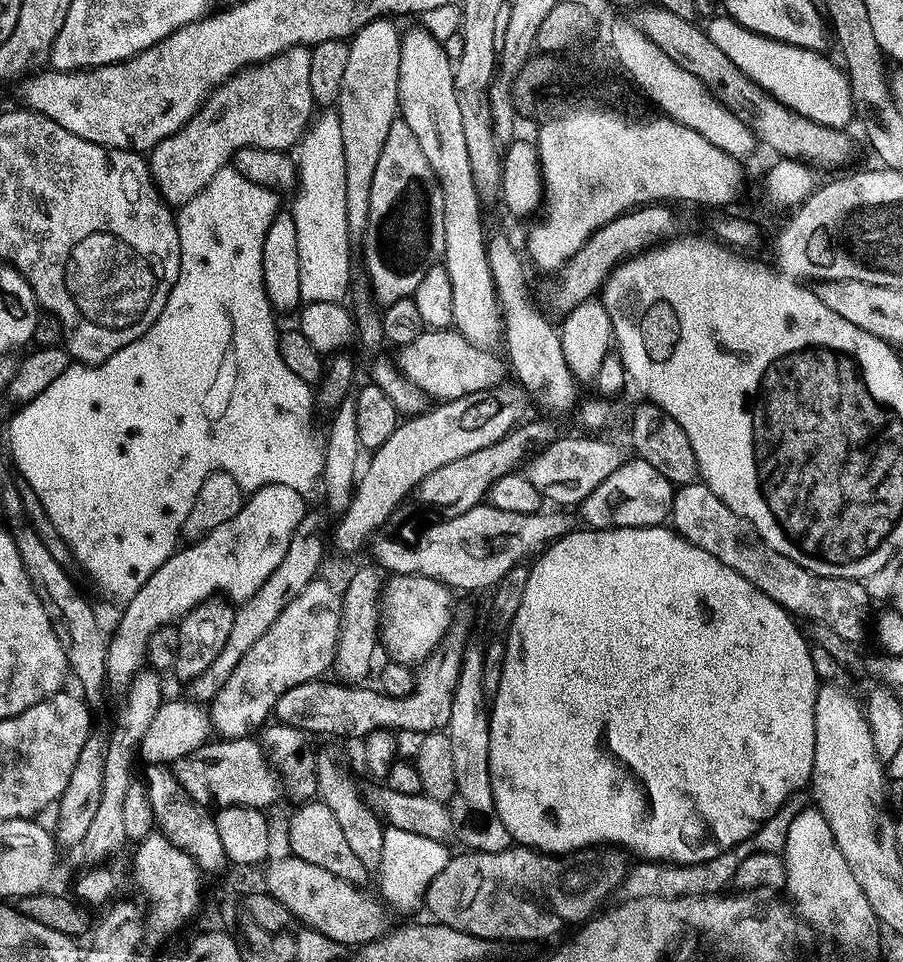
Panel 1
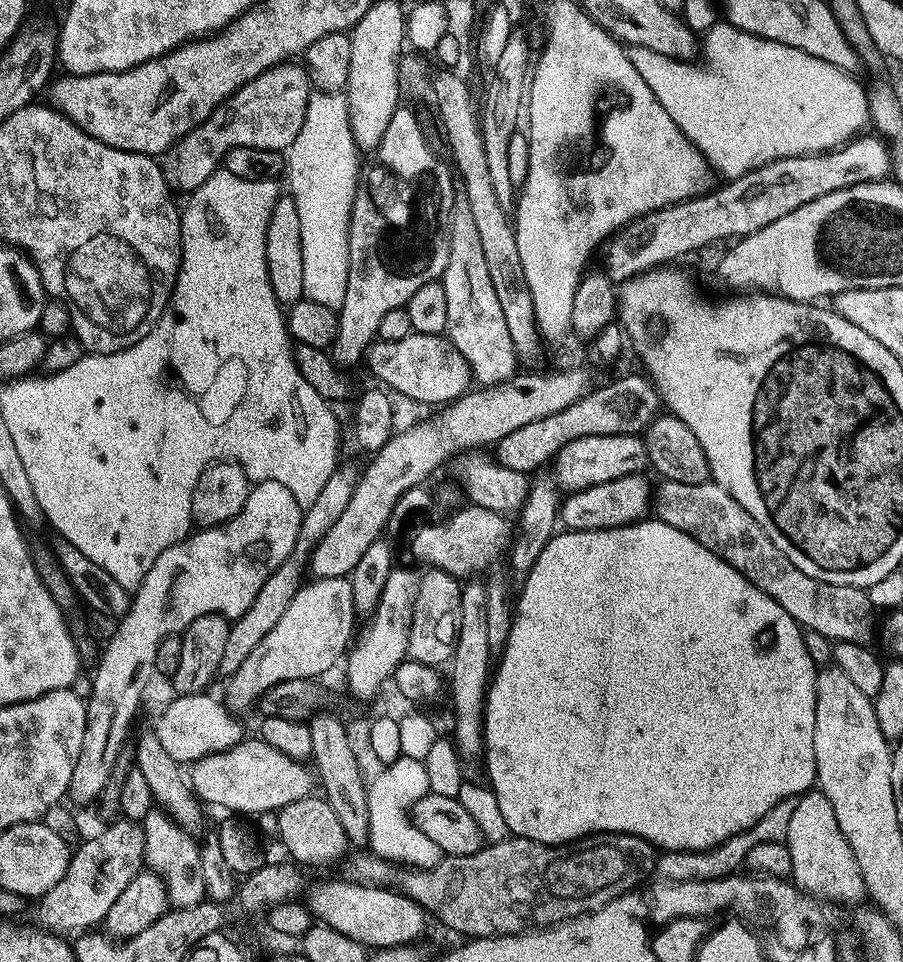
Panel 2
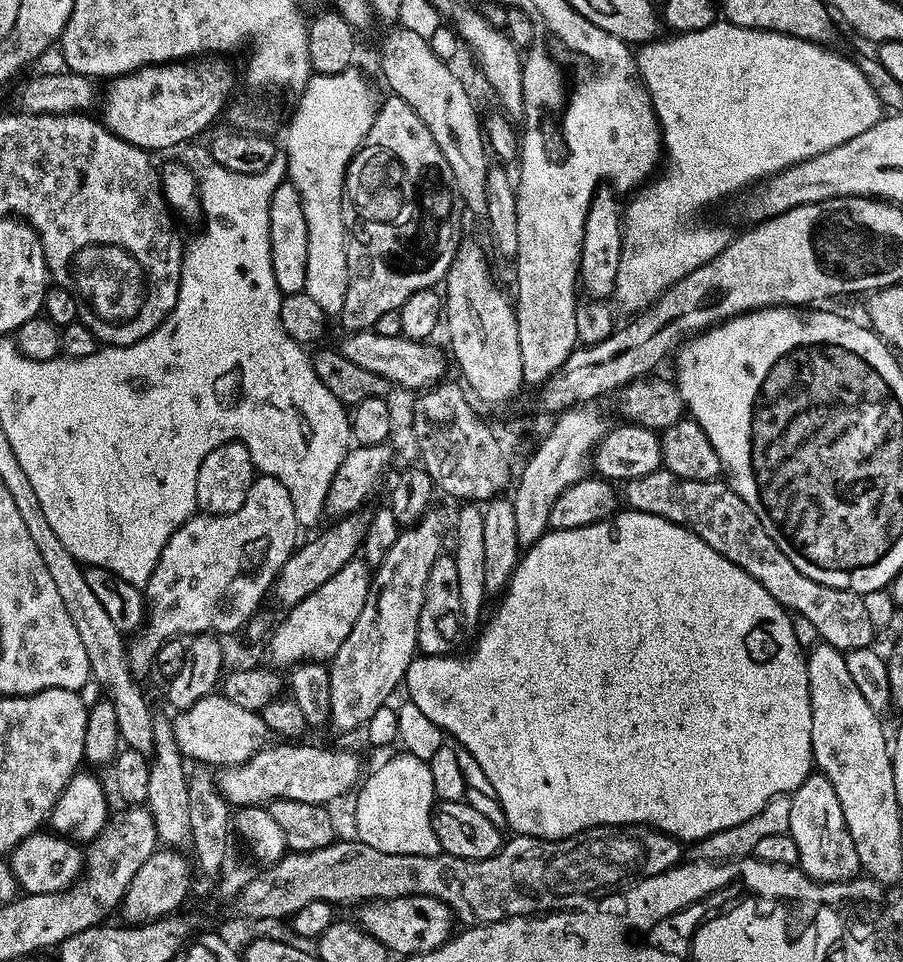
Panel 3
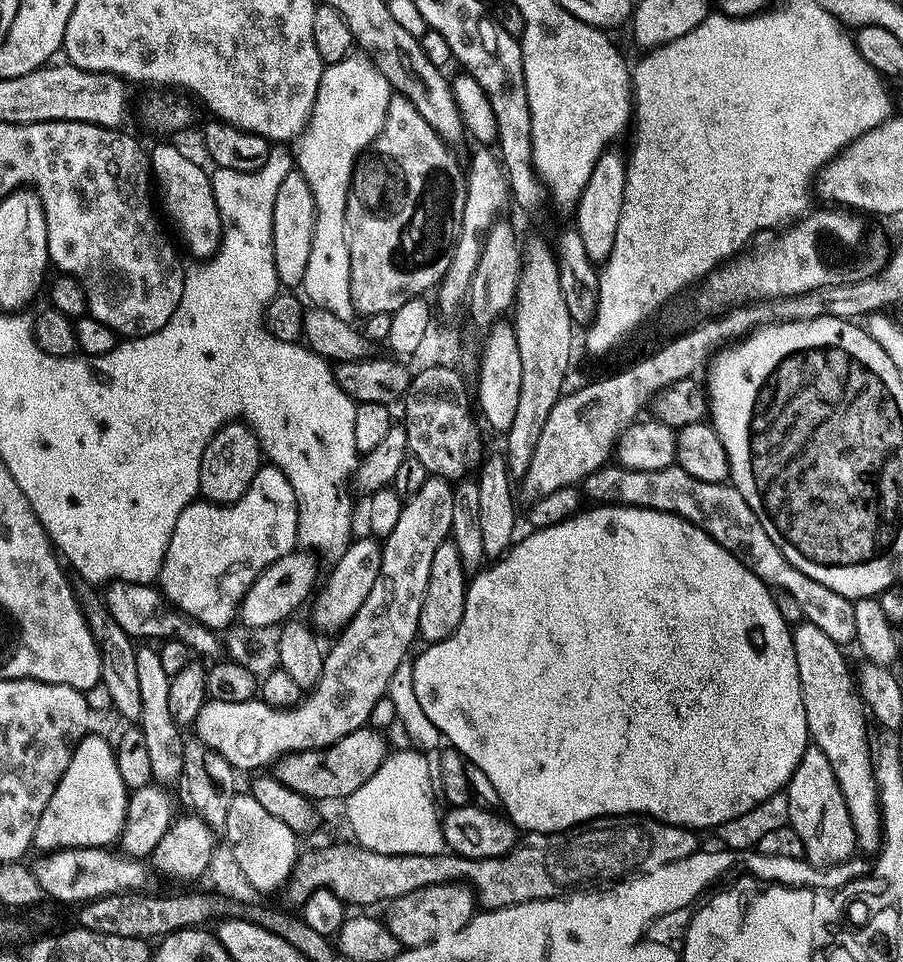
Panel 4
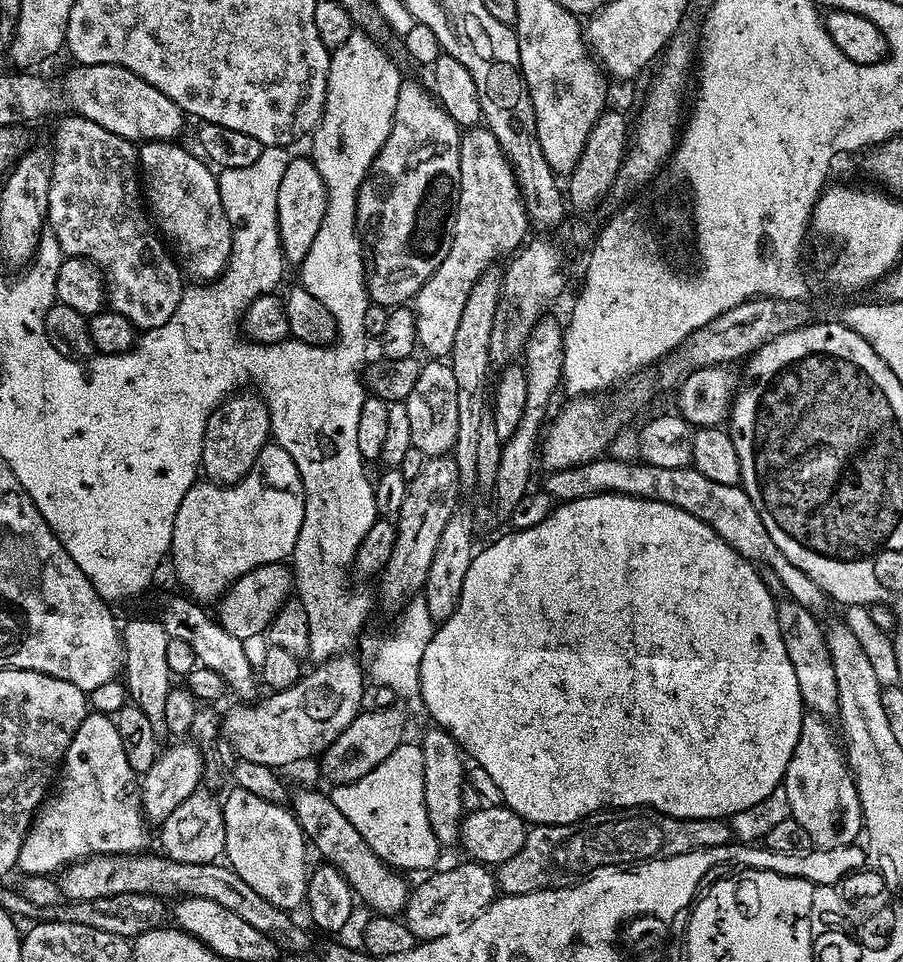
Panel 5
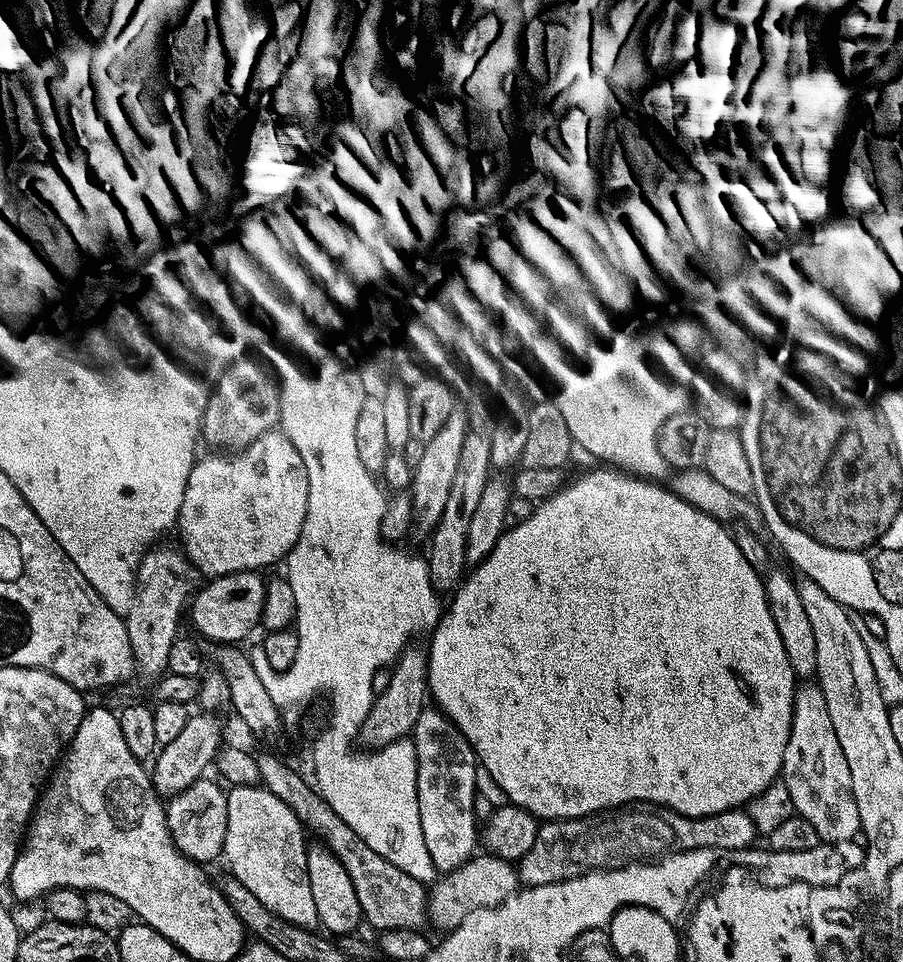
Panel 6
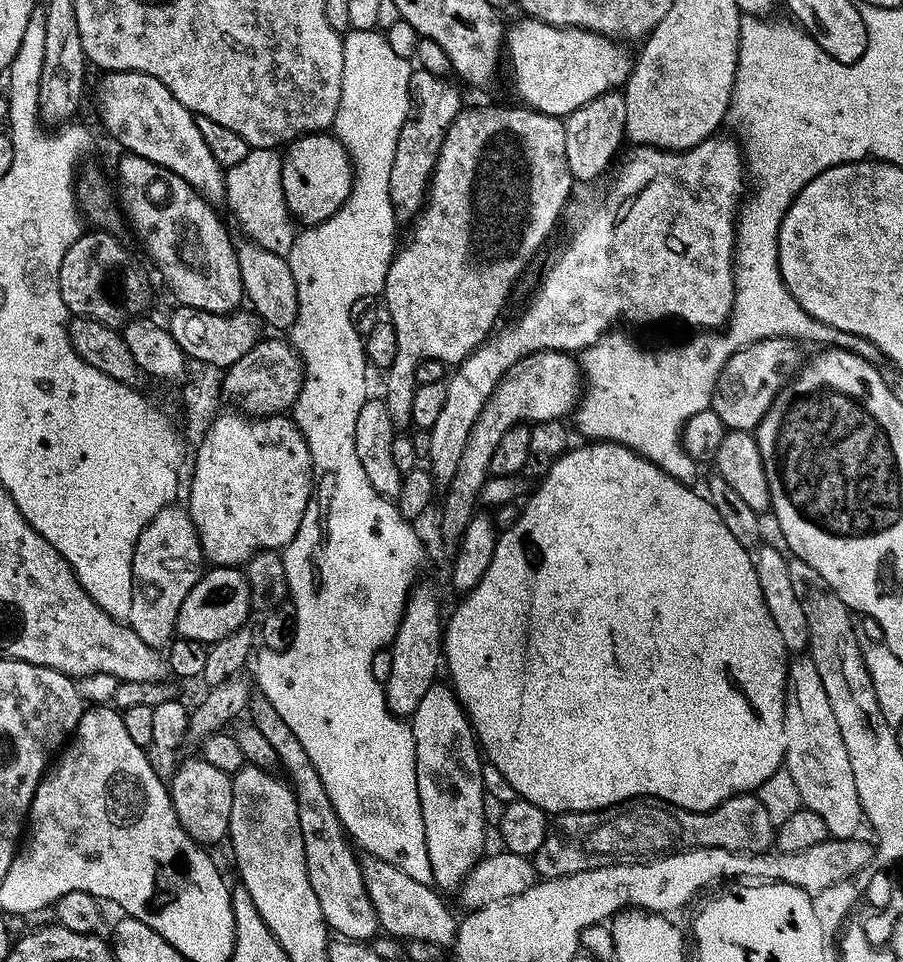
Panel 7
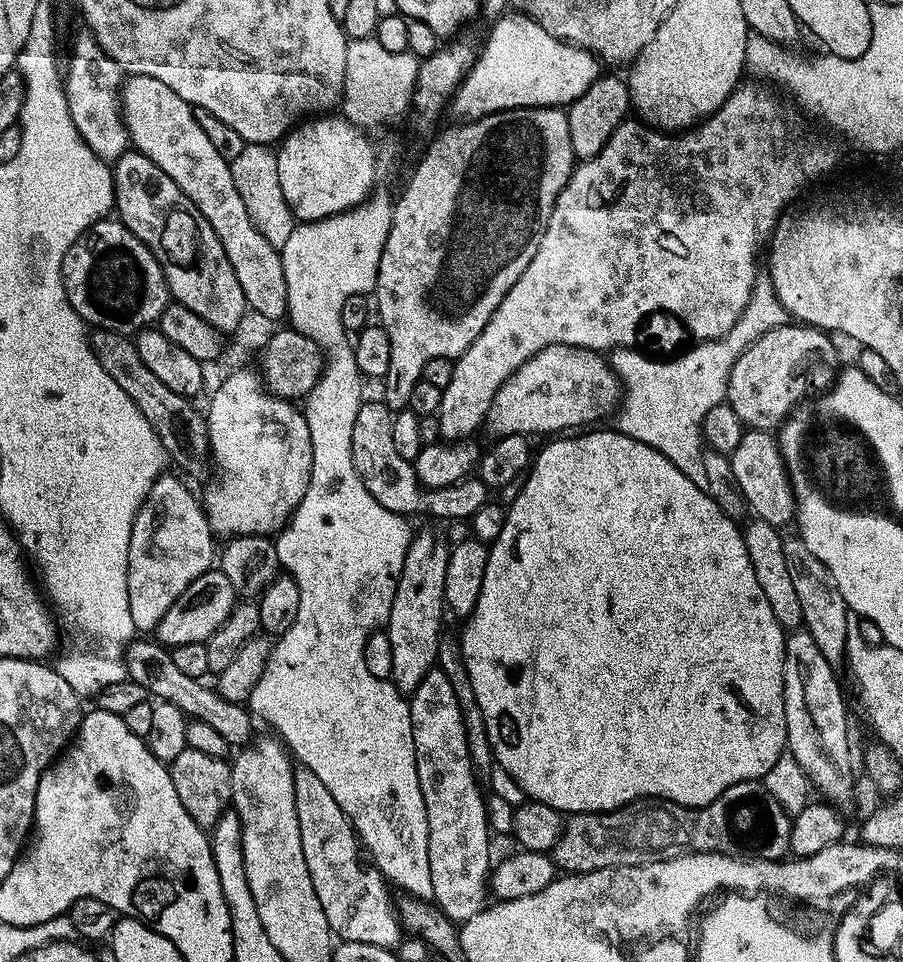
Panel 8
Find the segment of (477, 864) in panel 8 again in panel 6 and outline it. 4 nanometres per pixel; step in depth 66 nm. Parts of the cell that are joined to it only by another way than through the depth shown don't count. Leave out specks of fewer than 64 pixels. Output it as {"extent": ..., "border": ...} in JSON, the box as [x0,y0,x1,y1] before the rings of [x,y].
{"extent":[410,706,478,873],"border":[[[425,706],[422,714],[418,714],[410,739],[416,751],[416,789],[422,838],[426,838],[426,850],[430,850],[437,873],[452,872],[471,860],[478,848],[478,819],[474,810],[476,752],[462,730],[435,706]]]}

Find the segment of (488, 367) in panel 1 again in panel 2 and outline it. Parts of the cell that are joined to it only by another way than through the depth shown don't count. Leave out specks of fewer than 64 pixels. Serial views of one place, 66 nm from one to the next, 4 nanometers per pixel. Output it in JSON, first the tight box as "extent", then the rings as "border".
{"extent":[367,331,474,406],"border":[[[411,331],[398,341],[377,339],[368,350],[367,364],[385,389],[391,390],[397,397],[405,396],[420,404],[447,406],[469,391],[474,380],[466,358],[462,358],[462,354],[444,334],[435,336]]]}

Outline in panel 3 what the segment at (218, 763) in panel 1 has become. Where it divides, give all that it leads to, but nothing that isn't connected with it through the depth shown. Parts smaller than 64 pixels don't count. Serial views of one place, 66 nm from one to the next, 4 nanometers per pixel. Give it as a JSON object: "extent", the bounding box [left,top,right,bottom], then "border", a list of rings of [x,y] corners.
{"extent":[215,742,361,806],"border":[[[304,742],[276,743],[280,744],[273,748],[261,748],[241,764],[230,764],[219,769],[215,777],[216,785],[229,805],[264,806],[269,800],[293,800],[328,806],[331,800],[346,795],[348,791],[351,793],[361,779],[360,760],[352,752],[319,748],[316,744],[300,744]]]}

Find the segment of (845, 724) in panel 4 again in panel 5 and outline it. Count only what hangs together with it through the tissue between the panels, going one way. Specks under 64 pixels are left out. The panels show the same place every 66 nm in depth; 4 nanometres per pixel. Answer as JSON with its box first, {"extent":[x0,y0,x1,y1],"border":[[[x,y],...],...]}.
{"extent":[776,598,839,718],"border":[[[787,598],[781,599],[776,605],[778,630],[786,642],[786,654],[790,654],[790,666],[794,666],[794,674],[798,678],[798,690],[804,699],[804,707],[815,715],[832,718],[839,710],[839,704],[836,701],[838,690],[835,688],[834,670],[825,644],[825,631],[812,616],[815,616],[813,609]]]}

